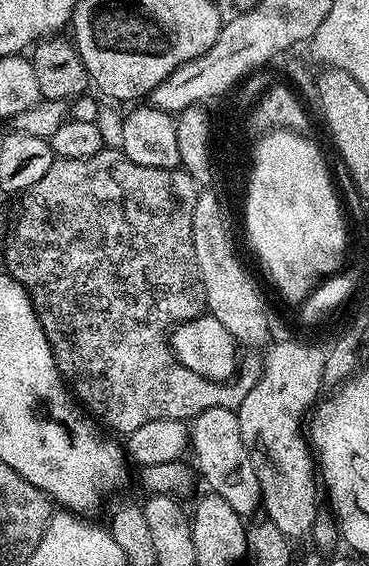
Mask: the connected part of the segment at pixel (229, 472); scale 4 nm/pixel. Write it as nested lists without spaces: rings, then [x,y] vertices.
[[[211,407],[192,418],[189,425],[189,444],[191,457],[193,453],[197,460],[195,469],[200,480],[202,477],[212,492],[227,499],[227,503],[235,507],[242,519],[249,519],[256,509],[258,512],[262,508],[259,479],[255,475],[255,467],[251,467],[251,455],[247,455],[247,447],[243,447],[243,435],[239,435],[239,419],[234,410]]]

